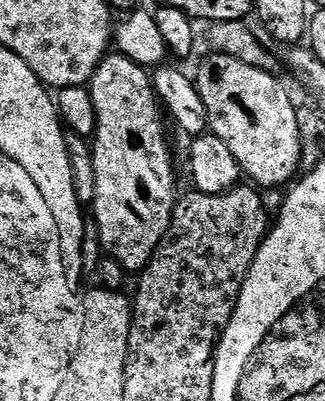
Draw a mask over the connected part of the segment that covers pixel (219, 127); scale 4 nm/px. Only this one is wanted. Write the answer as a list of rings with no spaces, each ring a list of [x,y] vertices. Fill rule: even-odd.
[[[212,52],[208,56],[209,58],[201,64],[200,71],[194,74],[196,88],[201,94],[202,103],[206,106],[208,130],[216,134],[218,140],[226,144],[226,148],[230,148],[234,160],[238,160],[243,177],[249,183],[260,188],[287,187],[297,177],[296,170],[301,169],[302,144],[296,115],[297,103],[292,103],[287,88],[279,82],[275,73],[250,67],[242,60],[226,54]]]

